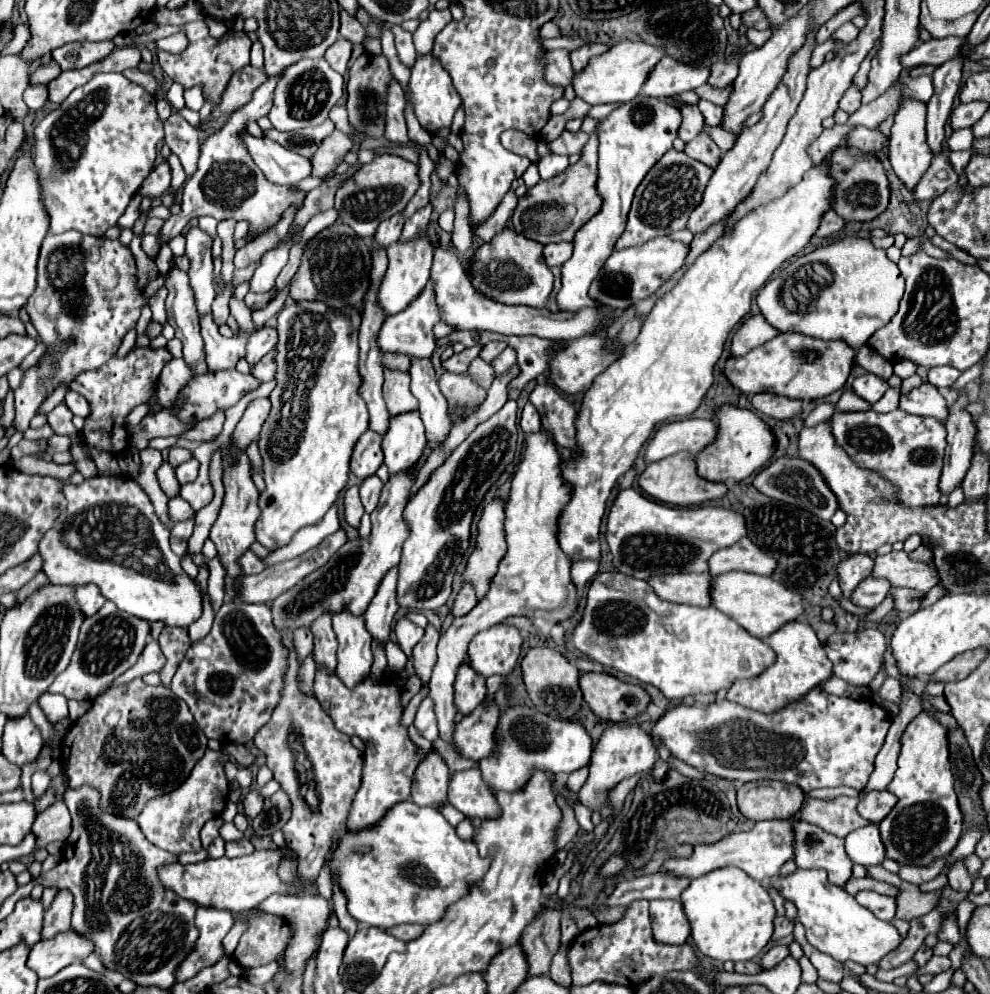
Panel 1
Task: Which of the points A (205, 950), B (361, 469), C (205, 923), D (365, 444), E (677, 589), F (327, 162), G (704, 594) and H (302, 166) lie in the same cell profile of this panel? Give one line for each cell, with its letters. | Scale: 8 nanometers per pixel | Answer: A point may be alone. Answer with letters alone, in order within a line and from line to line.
A C
B D
E G
F
H

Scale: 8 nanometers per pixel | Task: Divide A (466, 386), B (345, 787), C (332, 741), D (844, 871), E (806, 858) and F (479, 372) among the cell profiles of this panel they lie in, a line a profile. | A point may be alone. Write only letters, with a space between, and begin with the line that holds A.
A
B C
D E
F

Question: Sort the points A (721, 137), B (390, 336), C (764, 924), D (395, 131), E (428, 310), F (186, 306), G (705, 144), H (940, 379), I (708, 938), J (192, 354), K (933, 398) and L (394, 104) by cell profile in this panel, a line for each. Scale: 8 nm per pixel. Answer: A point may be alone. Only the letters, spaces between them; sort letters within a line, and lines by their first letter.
A
B E
C I
D L
F J
G
H
K

